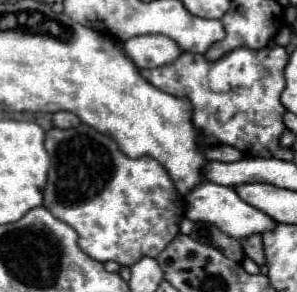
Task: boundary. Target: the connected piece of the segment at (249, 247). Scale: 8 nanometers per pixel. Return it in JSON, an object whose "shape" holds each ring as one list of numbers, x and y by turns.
{"shape":[[258,233,242,239,242,249,244,249,244,255,250,257,254,263,258,263,258,265,266,263,264,249,262,249,262,237]]}

